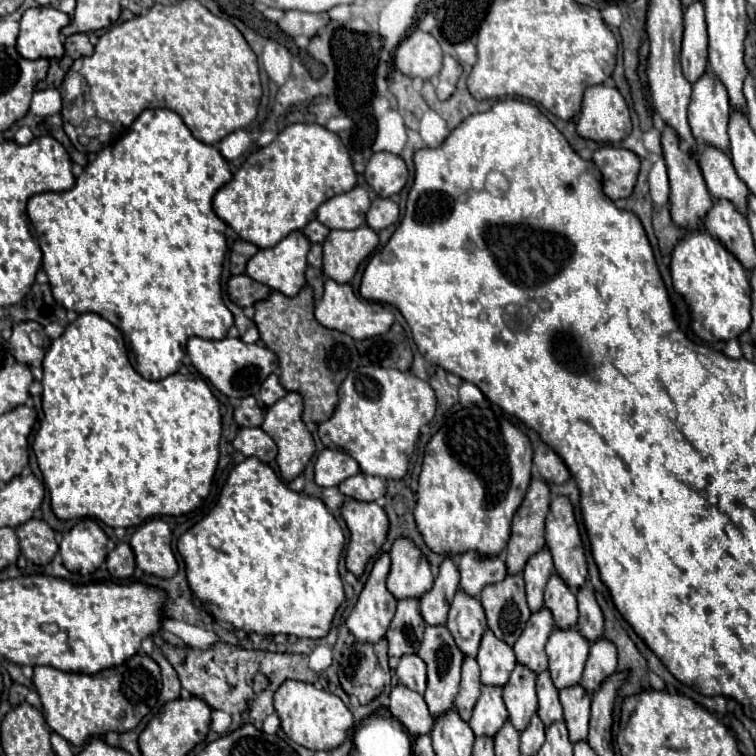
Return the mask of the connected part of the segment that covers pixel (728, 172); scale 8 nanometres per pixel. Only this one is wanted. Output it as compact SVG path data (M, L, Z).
M706 145L698 155L698 161L710 195L714 199L728 199L736 203L736 207L740 207L740 213L746 213L748 187L736 175L730 153L716 149L712 145Z

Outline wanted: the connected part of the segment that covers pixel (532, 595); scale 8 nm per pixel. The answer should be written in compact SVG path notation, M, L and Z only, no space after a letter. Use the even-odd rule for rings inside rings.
M544 547L542 551L538 551L534 557L530 557L530 561L524 567L524 581L526 581L526 597L528 597L528 607L532 613L542 609L542 595L544 595L544 587L550 579L554 571L554 563L552 563L552 555L548 551L548 547Z

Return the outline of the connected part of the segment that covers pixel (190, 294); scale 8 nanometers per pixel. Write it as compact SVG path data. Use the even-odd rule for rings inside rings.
M146 109L130 127L130 131L118 139L112 145L106 145L96 159L84 167L84 173L76 179L76 185L70 191L60 191L60 193L38 193L30 197L28 201L28 219L34 225L34 231L40 241L40 249L44 253L42 257L42 267L50 279L52 295L54 299L64 307L72 309L76 313L98 313L104 319L108 319L112 325L116 325L122 335L126 337L128 351L130 351L130 363L132 367L144 377L144 379L164 379L172 373L176 373L182 367L184 361L184 351L186 341L190 337L202 337L202 339L224 339L228 329L234 325L234 317L230 309L222 301L222 289L220 289L220 275L222 275L222 263L226 255L226 223L214 213L212 209L212 197L214 193L232 179L228 161L220 155L220 151L212 145L200 143L194 139L190 129L184 125L178 113L170 109Z

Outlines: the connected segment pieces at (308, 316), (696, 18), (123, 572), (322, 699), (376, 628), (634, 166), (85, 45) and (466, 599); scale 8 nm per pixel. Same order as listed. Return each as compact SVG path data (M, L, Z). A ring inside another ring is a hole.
M304 287L298 297L290 299L274 291L268 299L254 305L254 323L260 331L260 339L278 355L280 383L286 391L296 391L304 397L302 419L324 423L332 417L338 405L338 387L344 377L356 367L356 345L346 333L322 327L314 317L312 287Z
M694 1L684 11L682 69L684 77L694 83L708 65L708 31L704 21L704 3Z
M118 543L116 549L108 555L106 565L108 565L108 571L110 571L112 577L128 579L134 573L134 569L136 569L132 547L128 543Z
M288 679L280 685L274 695L274 707L280 717L284 733L298 745L312 751L332 751L340 747L346 739L346 731L352 727L352 713L342 703L340 697L324 689L316 689L310 683Z
M382 553L376 559L366 585L346 619L346 627L358 643L378 643L386 635L396 613L396 599L386 589L388 573L390 555Z
M604 145L594 151L592 161L604 175L604 193L616 201L630 197L640 171L640 159L634 151L624 147Z
M70 35L70 37L66 37L64 49L66 49L66 57L70 57L72 61L76 57L80 57L80 55L92 55L92 51L94 51L94 47L92 47L92 43L88 41L86 35Z
M460 589L450 605L446 627L452 633L462 655L476 659L482 635L488 629L480 601Z

